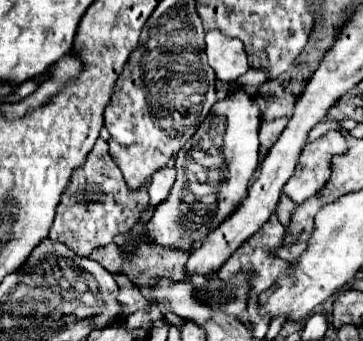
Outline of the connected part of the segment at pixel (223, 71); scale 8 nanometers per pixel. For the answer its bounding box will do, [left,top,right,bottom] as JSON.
[205,30,249,82]

